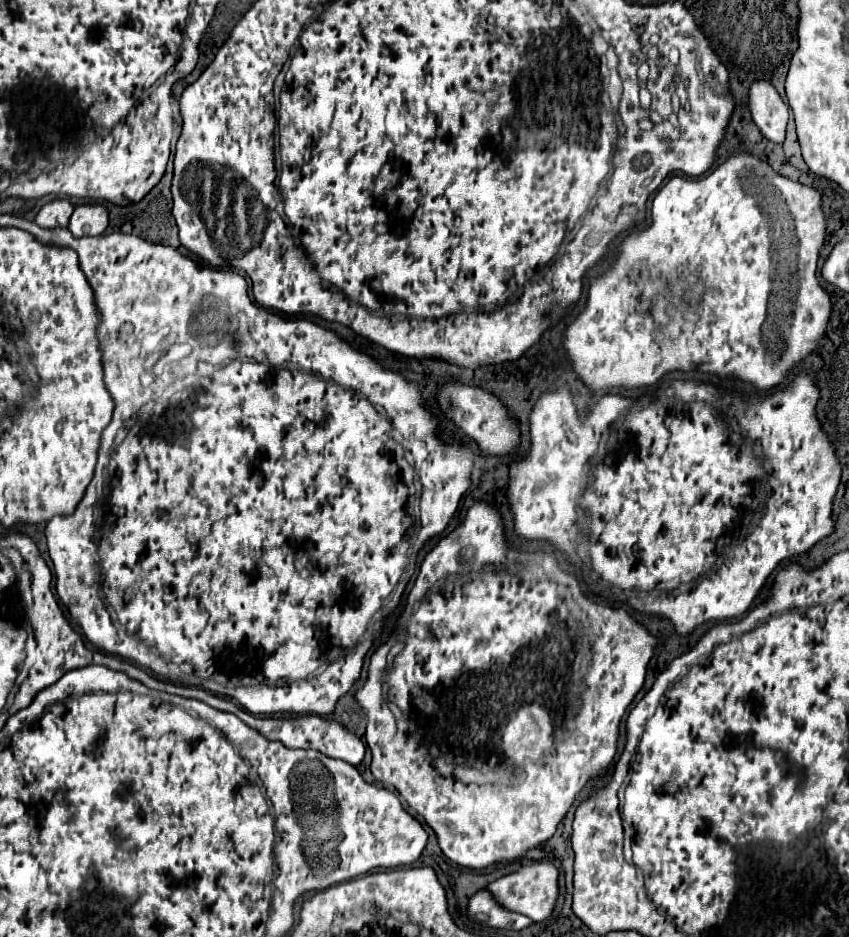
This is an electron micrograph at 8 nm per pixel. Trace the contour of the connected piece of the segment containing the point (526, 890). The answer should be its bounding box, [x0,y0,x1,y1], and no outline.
[486,859,558,921]

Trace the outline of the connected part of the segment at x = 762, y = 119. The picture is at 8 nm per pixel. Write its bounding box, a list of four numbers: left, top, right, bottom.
[748,79,790,143]

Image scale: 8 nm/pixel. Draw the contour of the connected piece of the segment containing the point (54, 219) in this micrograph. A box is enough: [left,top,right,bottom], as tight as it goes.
[36,199,74,227]

